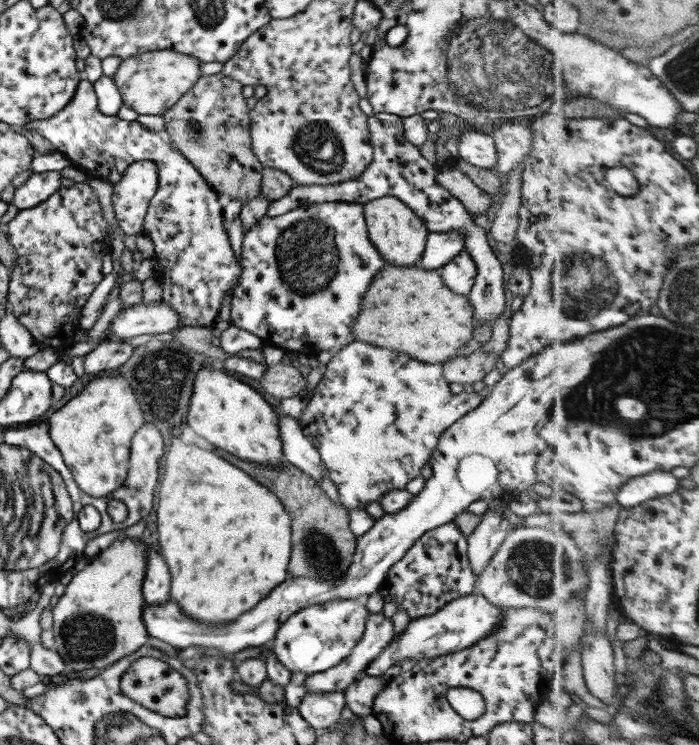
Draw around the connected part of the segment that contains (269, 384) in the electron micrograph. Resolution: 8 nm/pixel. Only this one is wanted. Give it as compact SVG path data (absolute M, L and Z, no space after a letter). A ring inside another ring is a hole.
M277 362L265 367L261 379L255 385L257 388L263 388L265 394L281 400L295 396L304 388L305 381L306 378L290 363Z

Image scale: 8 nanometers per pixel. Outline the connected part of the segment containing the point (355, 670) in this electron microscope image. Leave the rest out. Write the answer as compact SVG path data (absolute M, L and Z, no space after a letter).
M382 613L369 614L365 618L365 628L363 628L363 636L359 638L359 642L351 648L351 652L341 659L339 664L323 670L321 672L313 672L308 674L303 681L303 686L306 694L318 693L343 693L345 686L351 684L363 675L363 670L387 648L389 642L394 638L393 626L389 618L385 618Z

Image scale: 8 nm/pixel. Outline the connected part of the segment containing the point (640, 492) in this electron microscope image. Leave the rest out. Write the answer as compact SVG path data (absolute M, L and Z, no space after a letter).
M654 470L635 477L621 488L620 501L623 508L640 506L643 502L672 495L680 489L680 479L670 471Z

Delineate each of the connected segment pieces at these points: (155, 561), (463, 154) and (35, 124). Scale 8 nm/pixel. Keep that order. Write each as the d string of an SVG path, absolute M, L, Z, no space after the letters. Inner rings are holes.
M147 547L147 563L145 563L145 577L141 583L143 600L147 605L167 601L169 592L169 574L167 566L155 550Z
M461 129L457 156L471 166L490 171L497 164L497 153L491 135L481 134L481 131L477 130Z
M85 78L77 83L75 94L69 100L69 104L61 108L57 114L53 114L47 120L27 122L22 127L30 133L31 131L41 133L41 136L51 143L55 151L63 153L71 164L84 169L88 178L101 178L111 185L119 180L129 163L151 160L157 166L157 188L152 200L149 201L141 231L143 236L151 240L154 249L154 254L148 264L151 266L152 261L157 261L157 265L161 267L161 275L157 278L162 287L160 300L179 315L181 326L211 328L219 313L224 293L236 286L241 264L234 258L228 242L222 216L223 199L203 180L191 162L173 148L162 133L155 133L137 121L125 121L125 119L117 118L116 115L101 113L97 109L97 99L92 83Z

